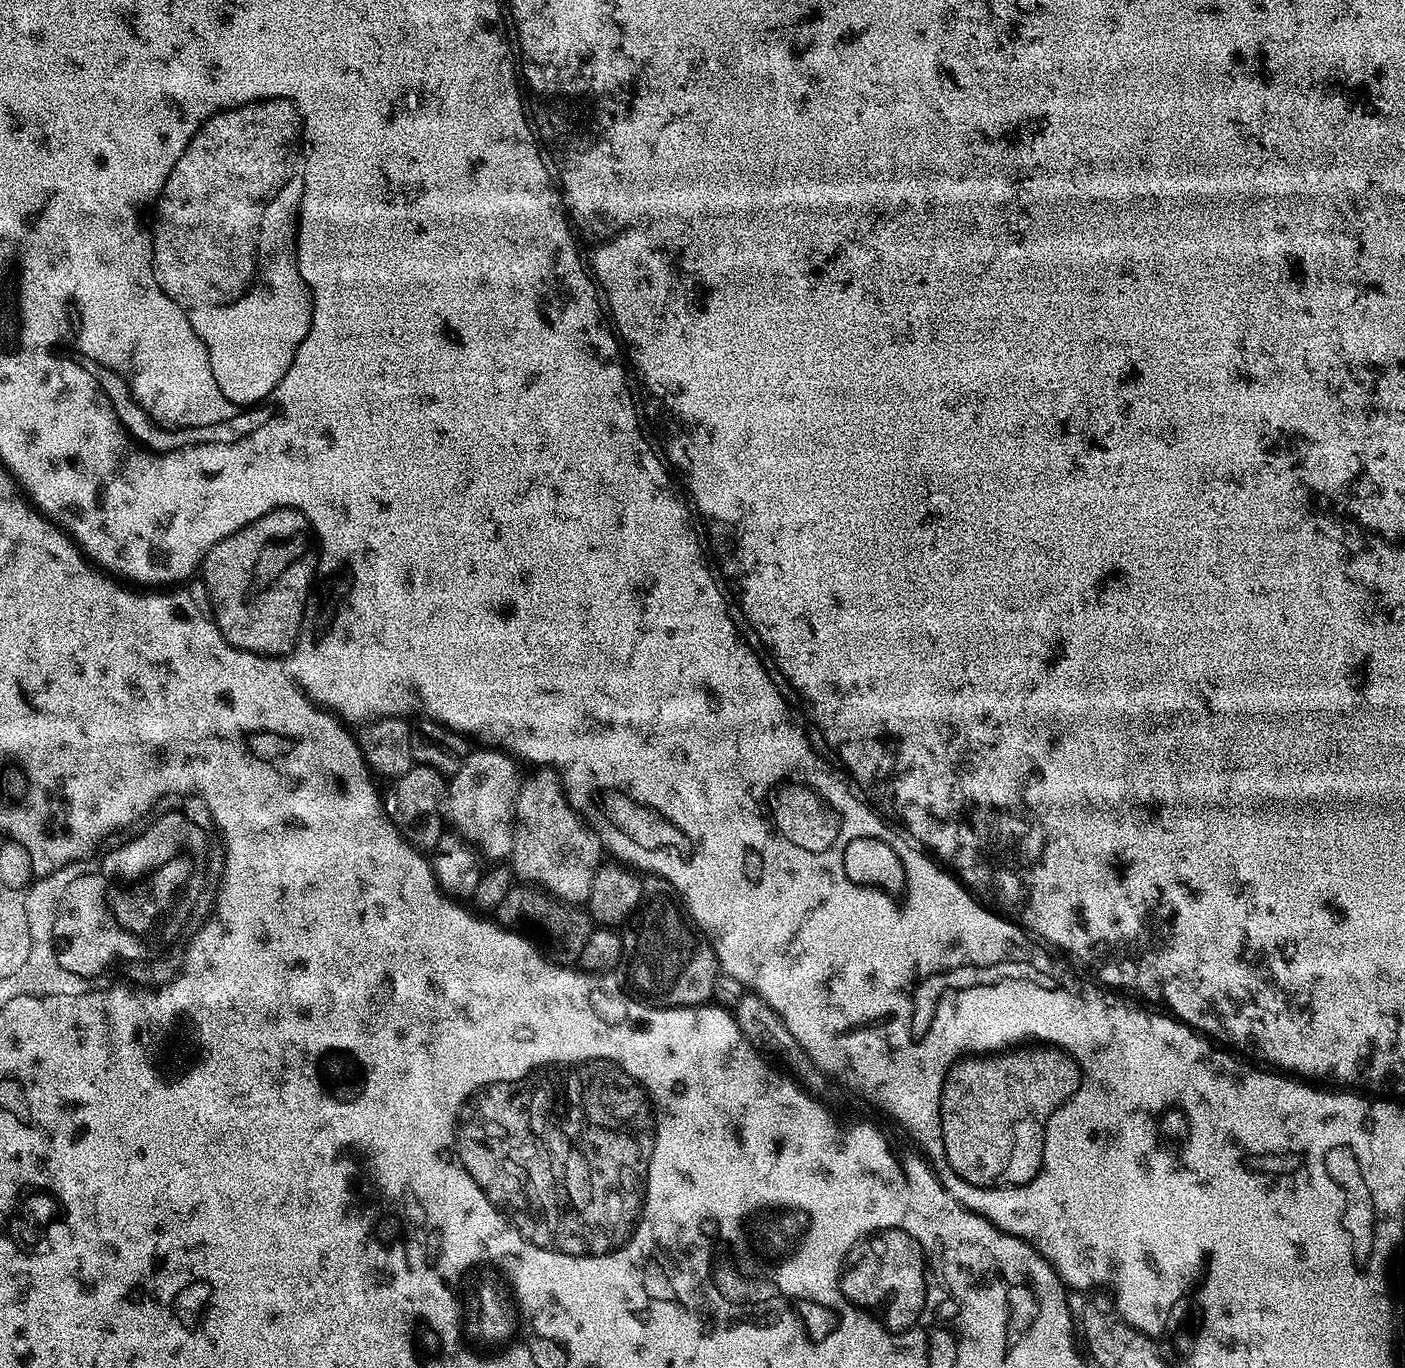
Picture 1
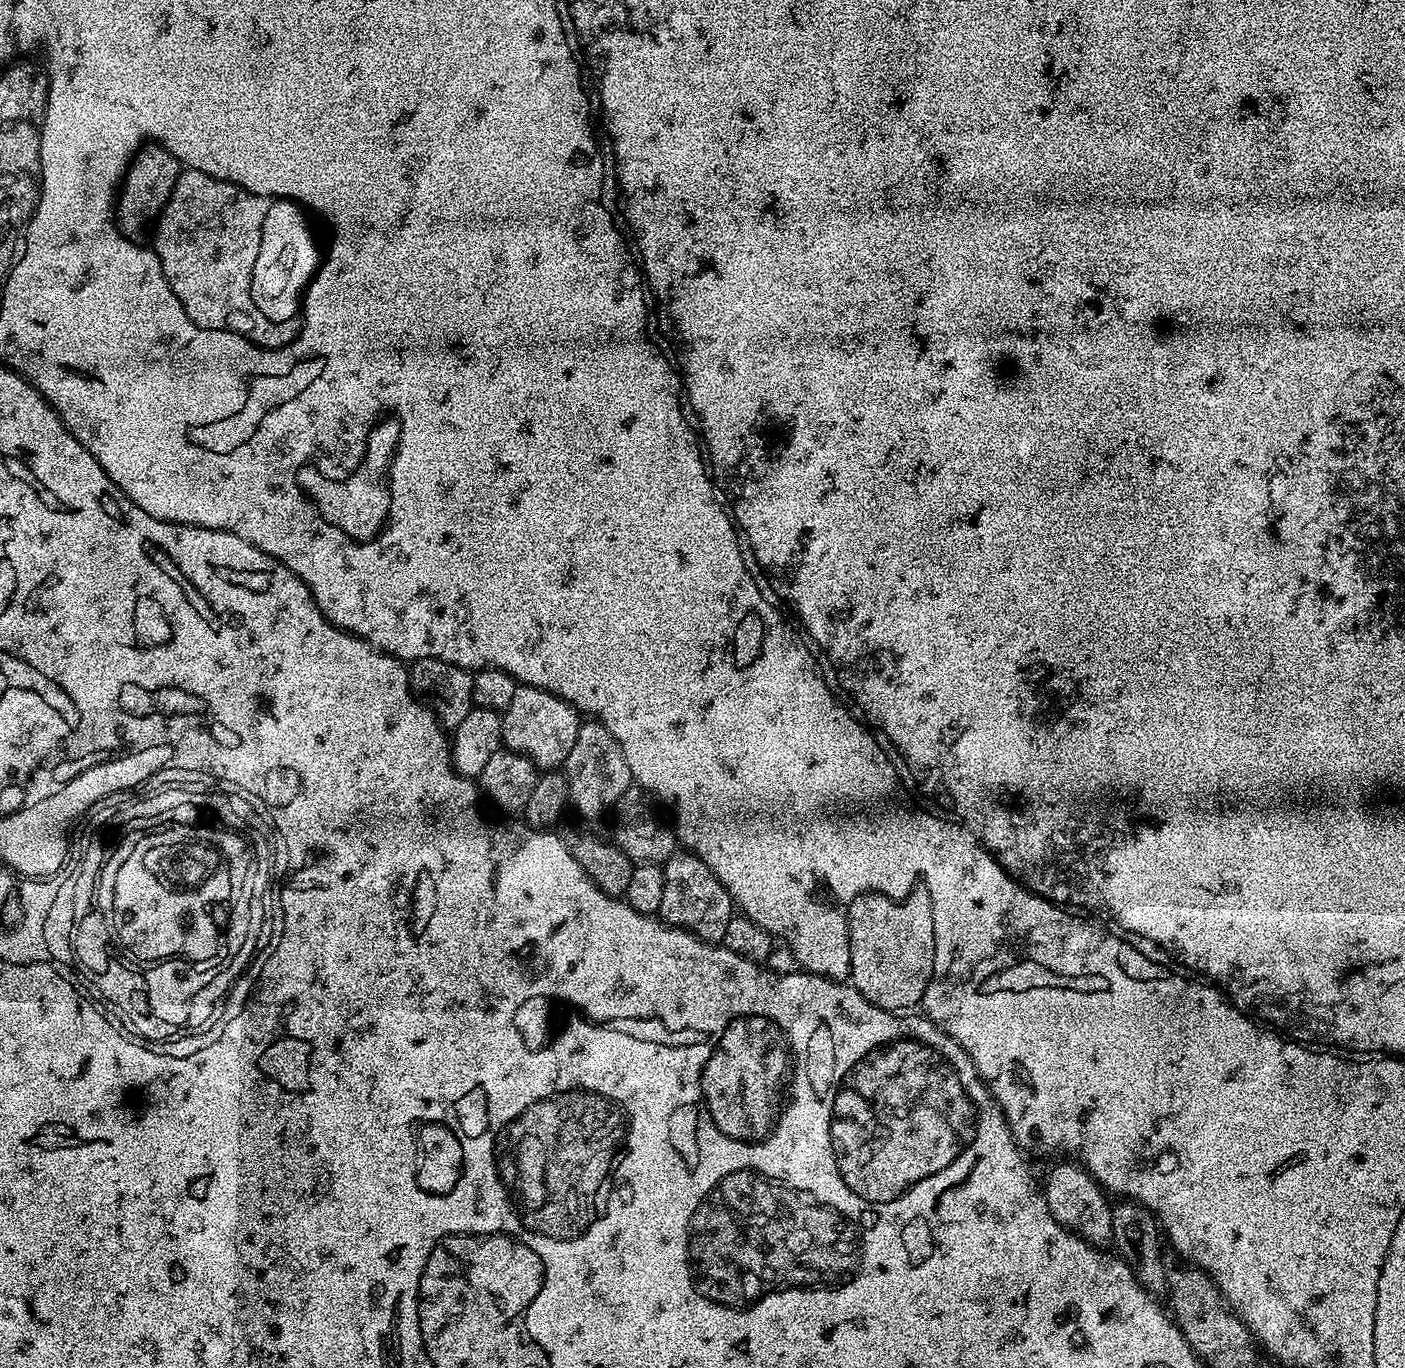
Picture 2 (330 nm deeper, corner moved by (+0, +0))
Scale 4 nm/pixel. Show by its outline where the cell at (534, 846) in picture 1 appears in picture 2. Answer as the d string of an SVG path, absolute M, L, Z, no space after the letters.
M599 722L581 723L578 738L574 738L574 746L562 771L568 783L568 802L571 811L576 811L584 820L596 820L607 813L612 805L622 798L627 788L633 787L630 766L626 766L626 758L618 746L618 742Z

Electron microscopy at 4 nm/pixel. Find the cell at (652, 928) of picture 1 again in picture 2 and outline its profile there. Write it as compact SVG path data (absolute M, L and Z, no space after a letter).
M677 850L662 867L664 889L659 919L674 928L685 928L686 931L693 932L700 940L723 941L726 926L734 915L734 905L726 886L722 886L718 878L714 878L714 870L710 870L710 866L702 862L702 858L687 850Z

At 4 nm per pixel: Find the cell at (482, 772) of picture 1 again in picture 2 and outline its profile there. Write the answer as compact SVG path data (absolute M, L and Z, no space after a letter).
M522 684L516 687L510 706L506 706L502 713L500 739L507 751L530 758L537 769L556 770L566 762L570 749L574 746L574 738L578 738L581 723L581 713L562 698L541 688Z

